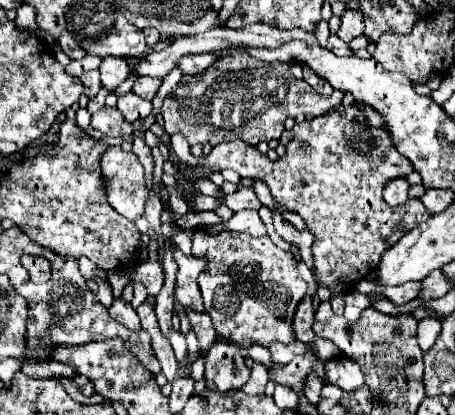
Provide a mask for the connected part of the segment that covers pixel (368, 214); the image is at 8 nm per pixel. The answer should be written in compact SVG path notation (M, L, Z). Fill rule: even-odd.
M354 105L346 109L338 107L326 115L296 123L290 131L282 133L280 143L286 147L286 155L276 161L270 161L256 147L248 147L240 141L220 143L204 157L210 165L234 169L240 177L264 181L278 205L284 205L304 219L306 229L314 235L312 259L318 283L328 287L332 295L346 293L346 287L354 287L360 279L370 277L380 263L380 255L398 243L408 229L431 215L420 199L409 199L404 206L398 207L388 207L388 203L384 203L383 190L388 181L406 177L414 167L392 145L388 131L382 129L382 119L376 113L368 113L368 135L372 137L364 137L364 147L360 147L360 151L352 145L352 135L340 131L348 119L356 119L356 133L362 135L364 111ZM328 115L336 115L336 119L332 119L336 127L328 123Z

